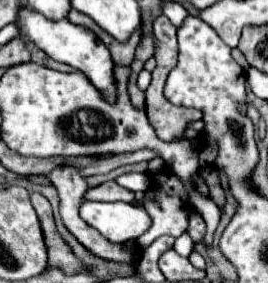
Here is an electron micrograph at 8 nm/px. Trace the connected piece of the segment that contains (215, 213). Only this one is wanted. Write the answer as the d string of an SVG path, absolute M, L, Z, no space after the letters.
M187 187L187 189L189 189L189 193L191 193L191 203L199 209L201 217L203 217L203 219L205 219L205 223L207 223L207 235L205 235L204 239L207 246L211 247L217 225L219 225L221 211L219 211L219 207L217 207L209 197L199 195L195 187Z

